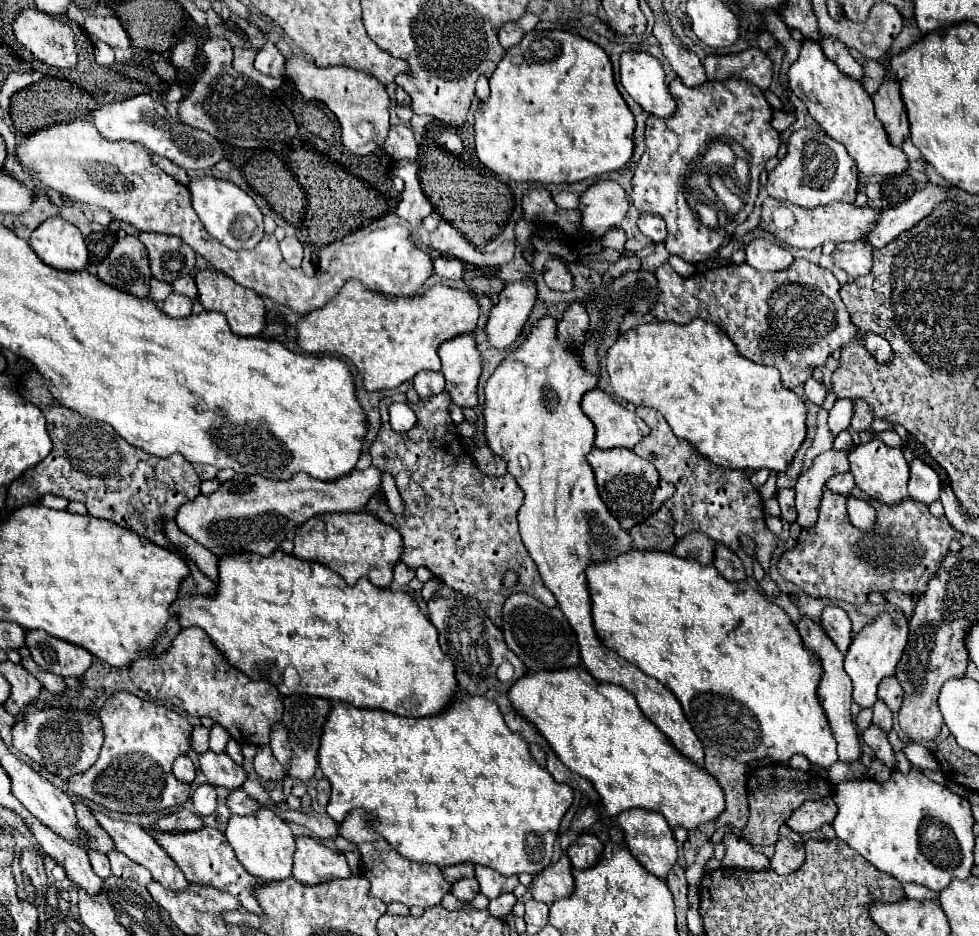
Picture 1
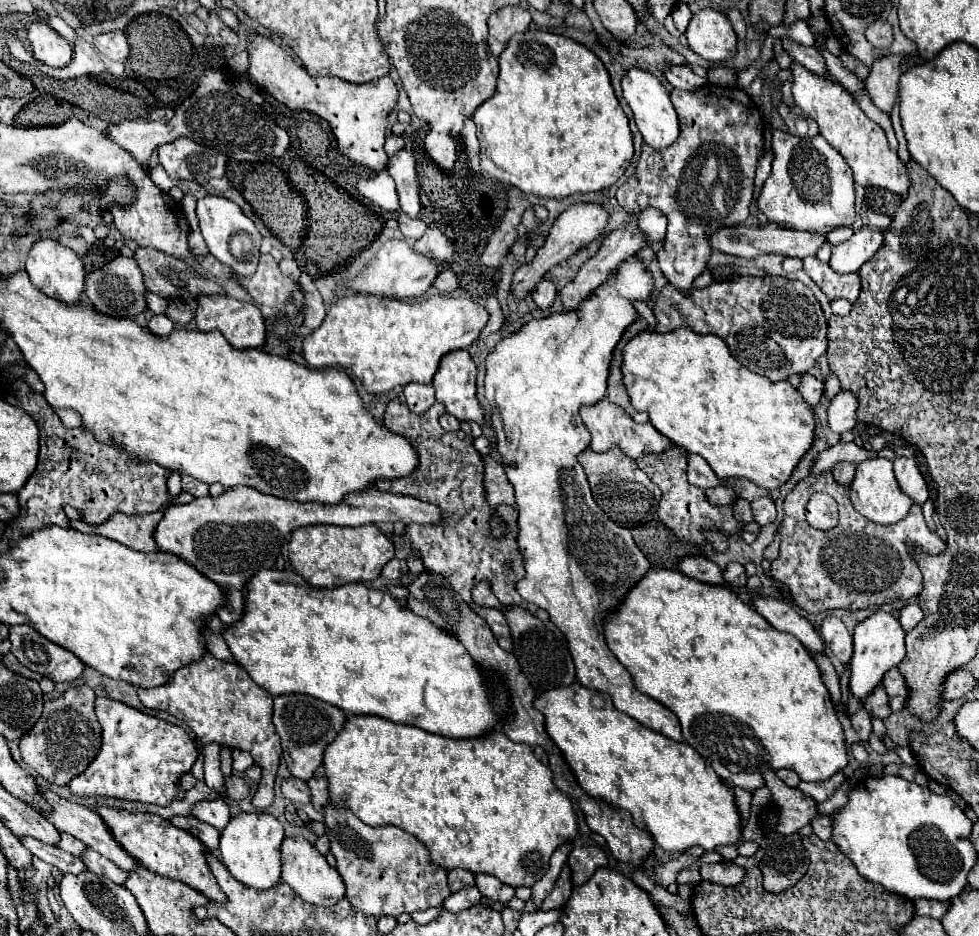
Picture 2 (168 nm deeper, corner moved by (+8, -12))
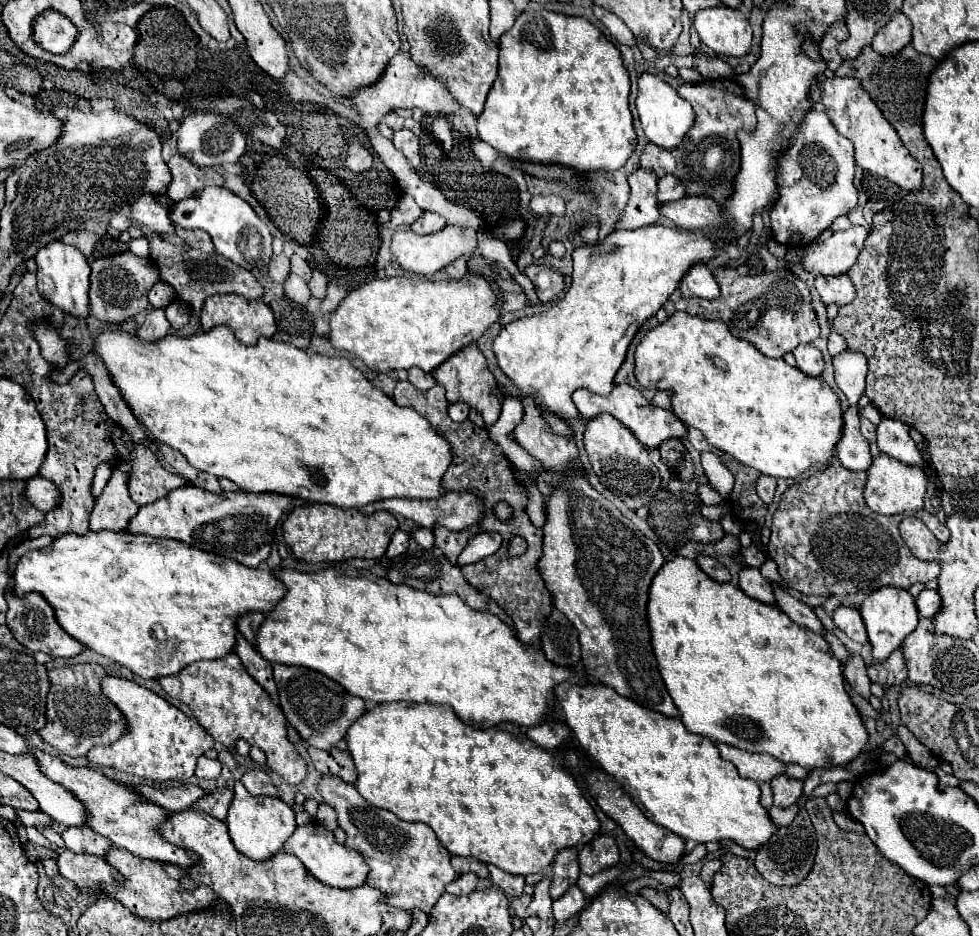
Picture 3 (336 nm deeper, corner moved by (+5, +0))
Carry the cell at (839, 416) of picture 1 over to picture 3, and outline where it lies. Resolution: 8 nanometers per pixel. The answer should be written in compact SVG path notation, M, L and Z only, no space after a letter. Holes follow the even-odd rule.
M843 351L833 357L835 383L847 395L849 405L857 405L859 397L865 391L865 375L867 375L867 359L859 351Z

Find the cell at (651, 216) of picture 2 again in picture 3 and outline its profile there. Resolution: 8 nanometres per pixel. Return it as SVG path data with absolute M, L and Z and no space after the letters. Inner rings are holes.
M673 175L661 177L659 179L659 191L657 191L659 203L661 201L677 201L677 197L685 197L685 185Z

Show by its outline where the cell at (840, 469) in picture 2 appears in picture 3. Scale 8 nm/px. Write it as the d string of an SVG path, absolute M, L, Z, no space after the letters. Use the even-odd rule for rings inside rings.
M851 405L845 413L845 427L843 427L843 437L837 443L835 455L841 461L845 469L851 471L867 471L873 457L869 453L869 441L861 435L859 431L859 407Z

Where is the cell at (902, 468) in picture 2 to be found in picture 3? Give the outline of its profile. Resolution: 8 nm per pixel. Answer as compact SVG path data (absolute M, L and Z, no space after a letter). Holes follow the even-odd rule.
M883 417L881 423L877 425L877 445L883 453L903 461L903 463L913 463L921 465L921 453L915 447L915 441L909 437L909 425Z

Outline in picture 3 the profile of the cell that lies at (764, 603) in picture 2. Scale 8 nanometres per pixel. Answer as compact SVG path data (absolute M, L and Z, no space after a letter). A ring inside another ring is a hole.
M745 567L739 571L739 587L753 599L765 601L765 603L775 603L771 583L765 581L765 577L755 569L755 567Z

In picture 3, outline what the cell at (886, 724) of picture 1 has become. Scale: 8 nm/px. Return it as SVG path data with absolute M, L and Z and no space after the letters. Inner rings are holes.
M901 647L895 649L881 665L887 671L887 681L875 681L875 683L881 683L883 687L889 687L889 685L903 683L907 679L907 665L905 665L905 655L903 655Z

